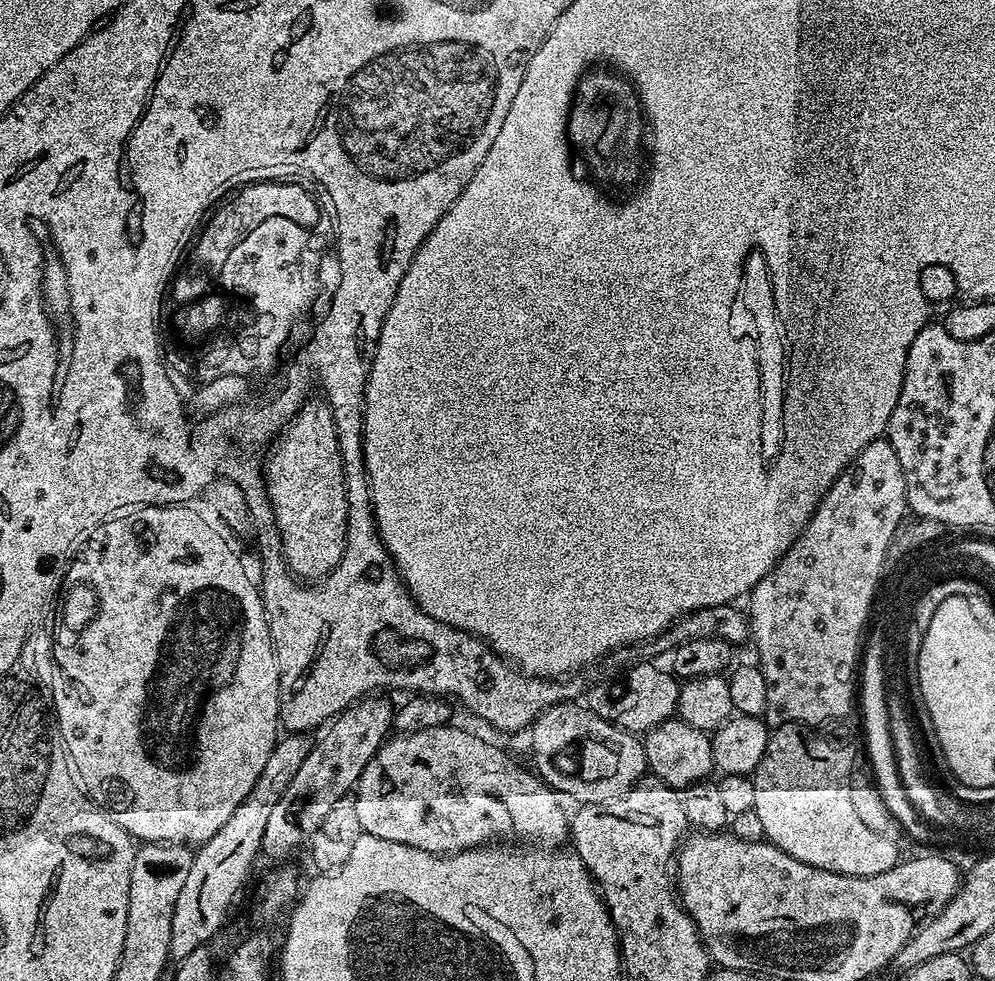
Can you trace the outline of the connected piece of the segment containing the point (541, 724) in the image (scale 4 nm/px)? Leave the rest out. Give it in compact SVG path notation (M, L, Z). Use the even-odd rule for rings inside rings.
M565 702L563 704L555 704L553 708L545 710L530 725L531 732L532 760L536 763L534 768L540 779L557 793L563 794L565 797L567 797L566 795L573 796L576 802L580 804L611 805L613 802L619 801L621 796L627 794L639 780L643 780L648 772L648 763L646 762L646 754L644 753L641 737L620 728L617 724L604 720L598 714L592 712L591 709L585 707L583 703ZM572 747L576 747L577 756L576 769L573 772L568 768L559 768L556 765L556 756L570 751Z

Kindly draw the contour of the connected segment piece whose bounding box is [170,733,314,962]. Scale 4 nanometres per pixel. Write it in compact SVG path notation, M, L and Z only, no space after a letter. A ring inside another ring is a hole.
M309 733L283 735L270 752L269 761L259 774L254 790L250 790L250 794L243 799L241 806L234 810L234 814L218 833L199 845L193 853L189 877L178 894L171 922L170 948L171 957L175 961L179 962L194 949L211 943L210 940L223 926L230 906L243 888L256 858L260 856L262 836L271 812L278 804L278 799L286 792L286 787L290 786L291 779L298 774L313 743L313 737Z

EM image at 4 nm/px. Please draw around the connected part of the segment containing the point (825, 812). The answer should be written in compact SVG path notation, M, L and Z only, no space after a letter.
M781 723L769 735L766 754L752 776L754 782L754 817L768 843L778 846L790 858L806 862L815 868L847 876L873 876L890 870L901 859L897 841L882 838L858 818L851 798L852 769L858 763L856 748L844 736L831 736L816 726Z

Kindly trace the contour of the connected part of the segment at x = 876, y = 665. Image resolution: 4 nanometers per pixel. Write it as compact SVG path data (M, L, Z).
M870 632L867 637L864 653L862 656L862 667L860 670L860 689L858 692L858 704L862 706L862 726L864 728L864 738L866 740L866 752L868 763L872 767L873 779L877 783L877 788L882 794L883 801L890 808L899 822L903 833L914 838L918 842L930 841L935 831L919 815L917 809L911 804L908 798L899 770L891 738L891 730L888 718L887 701L884 700L883 683L880 681L880 634Z

